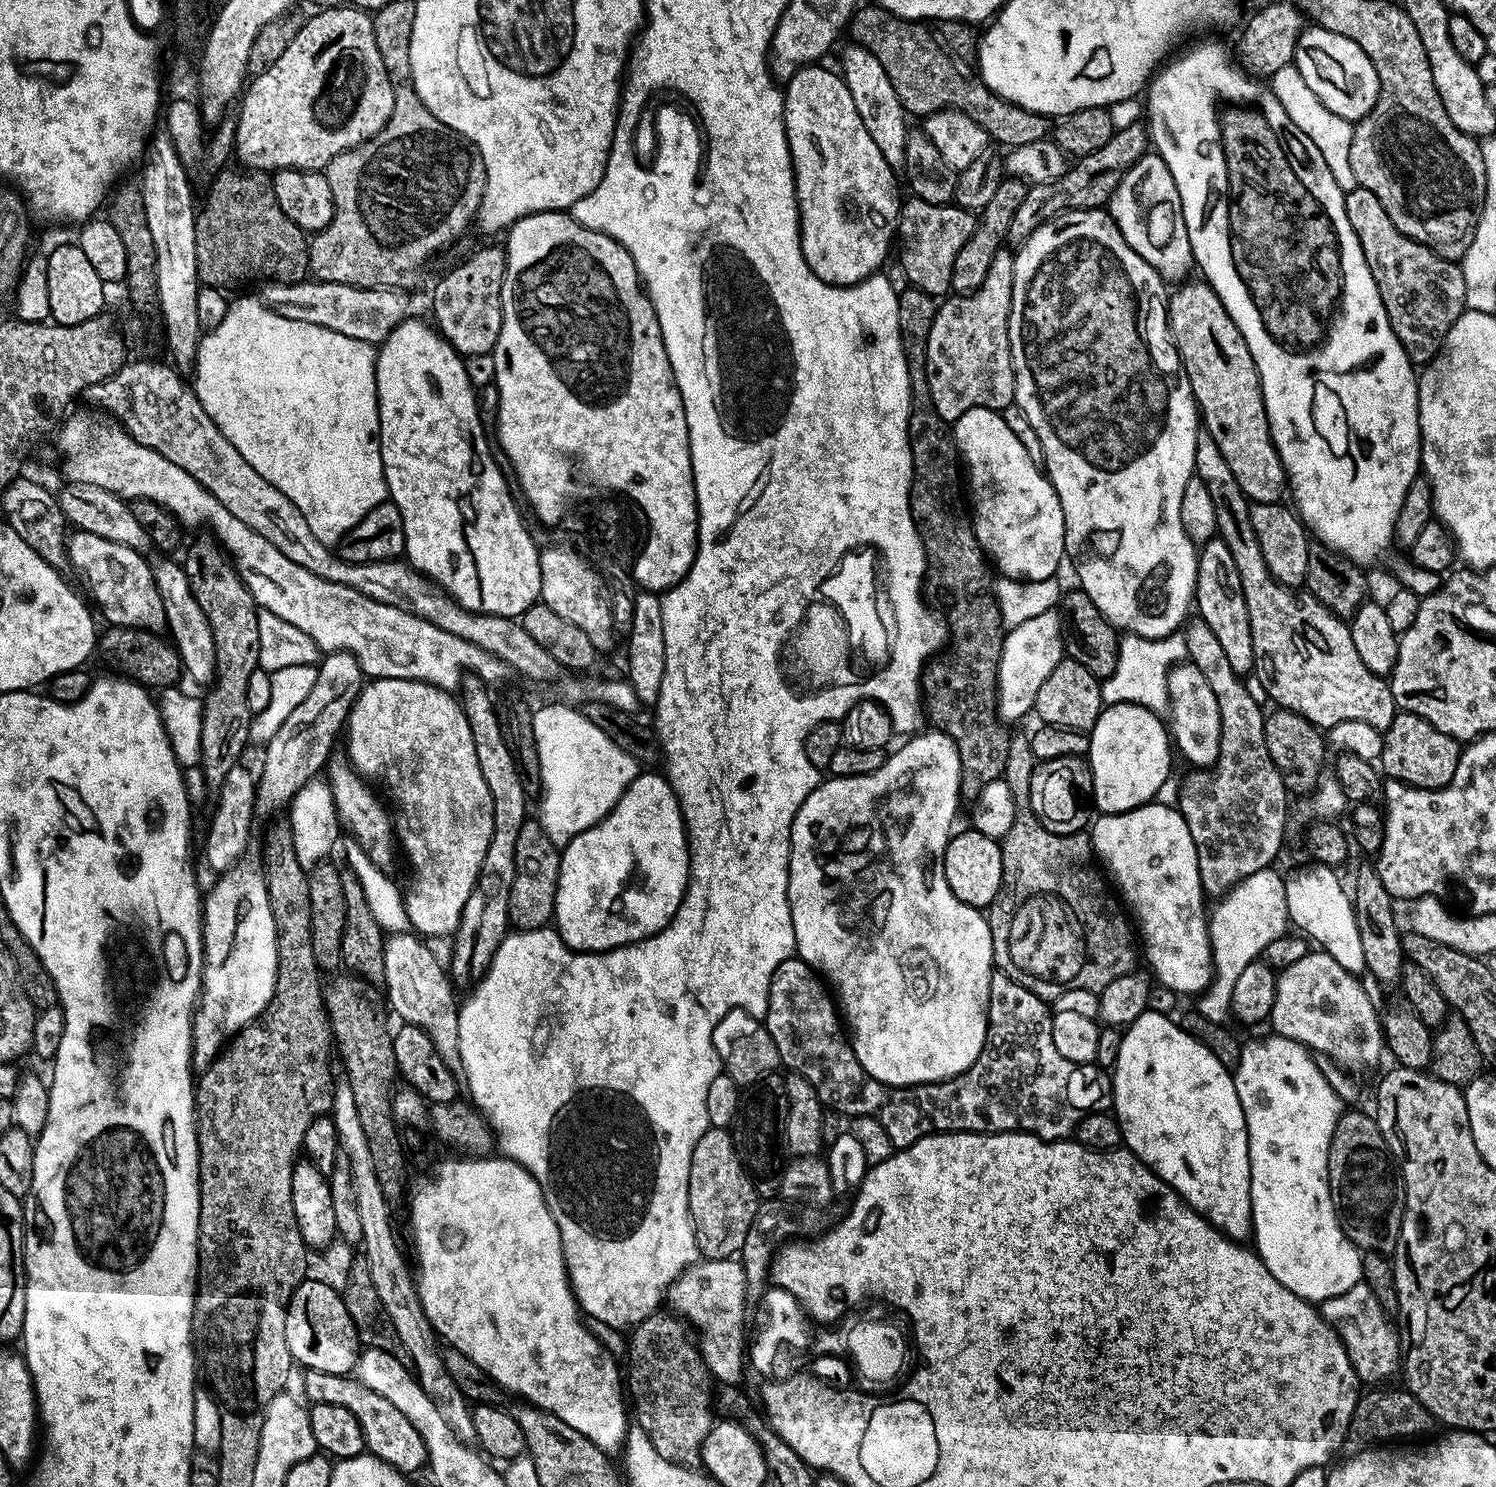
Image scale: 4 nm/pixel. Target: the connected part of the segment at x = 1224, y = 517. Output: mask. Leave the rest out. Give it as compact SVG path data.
M1197 431L1194 462L1195 475L1206 482L1214 501L1219 539L1230 546L1230 555L1238 565L1250 614L1250 638L1254 638L1254 676L1262 682L1269 701L1302 714L1321 730L1342 722L1366 722L1387 730L1398 711L1389 681L1366 670L1358 650L1354 650L1352 629L1341 617L1322 606L1311 592L1295 592L1272 577L1262 558L1262 546L1258 546L1258 534L1250 523L1250 501L1242 494L1230 466L1226 466L1218 442L1206 431Z

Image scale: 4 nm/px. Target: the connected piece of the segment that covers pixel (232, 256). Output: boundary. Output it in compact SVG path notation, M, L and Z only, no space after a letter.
M225 167L211 177L213 180L208 188L208 201L205 202L204 209L201 207L196 213L195 249L199 283L221 290L227 289L227 284L240 284L243 280L299 284L309 275L309 237L301 228L294 226L294 222L286 218L282 206L278 206L278 198L274 198L274 186L269 173L232 167Z

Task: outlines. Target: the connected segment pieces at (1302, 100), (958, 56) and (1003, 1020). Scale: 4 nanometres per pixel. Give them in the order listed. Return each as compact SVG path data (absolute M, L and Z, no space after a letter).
M1295 63L1282 66L1282 70L1278 70L1278 74L1271 76L1270 87L1278 98L1278 102L1282 102L1282 110L1286 110L1286 114L1290 114L1290 122L1294 122L1294 126L1298 126L1298 130L1302 130L1302 134L1306 134L1306 138L1310 138L1310 142L1314 142L1314 146L1318 146L1318 150L1322 150L1322 158L1326 158L1326 166L1330 166L1330 174L1334 174L1334 182L1338 182L1338 186L1344 193L1354 190L1358 185L1354 178L1354 170L1350 170L1353 121L1338 118L1338 114L1326 110L1326 106L1322 106L1322 102L1314 94L1314 90L1310 90L1310 86L1306 86Z
M875 2L857 7L850 21L851 39L861 44L878 62L882 62L882 70L886 70L890 82L894 82L894 90L902 102L905 113L923 118L942 111L943 108L956 108L965 112L978 126L984 128L993 141L1005 144L1005 149L1011 150L1018 146L1026 146L1026 142L1038 142L1045 139L1050 132L1049 117L1039 116L1033 112L1022 110L1017 104L1006 102L1000 96L995 96L978 75L978 36L969 25L959 20L942 20L928 23L922 20L903 20L892 12L880 8Z
M993 971L990 982L990 998L988 999L988 1037L984 1043L982 1054L978 1054L976 1061L966 1069L961 1076L952 1080L940 1080L936 1084L913 1084L906 1088L897 1088L891 1094L892 1104L900 1108L900 1136L898 1132L898 1144L900 1148L908 1148L914 1142L918 1142L924 1136L935 1136L938 1132L978 1132L987 1134L989 1132L1031 1132L1032 1135L1040 1137L1041 1140L1062 1140L1071 1137L1079 1126L1081 1118L1090 1112L1097 1110L1108 1110L1112 1106L1112 1081L1109 1073L1099 1072L1096 1066L1077 1066L1062 1058L1054 1046L1054 1034L1052 1033L1053 1013L1048 1012L1049 1005L1040 997L1035 996L1030 990L1026 990L1018 982L1014 982L1006 973Z

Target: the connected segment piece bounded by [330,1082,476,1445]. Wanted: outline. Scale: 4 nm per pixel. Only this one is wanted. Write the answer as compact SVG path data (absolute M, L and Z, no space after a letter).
M340 1082L332 1090L332 1111L330 1113L334 1126L338 1130L340 1151L350 1158L350 1174L354 1182L355 1193L358 1194L358 1215L362 1217L362 1258L368 1263L370 1278L374 1281L374 1290L378 1290L378 1298L382 1298L382 1306L402 1342L406 1346L406 1354L412 1359L411 1367L419 1380L421 1388L430 1396L438 1411L446 1418L454 1434L466 1445L476 1440L476 1431L472 1421L472 1408L468 1397L458 1390L454 1378L446 1374L444 1357L434 1335L430 1322L422 1310L422 1302L416 1293L416 1286L409 1267L406 1268L404 1256L400 1253L400 1244L396 1241L396 1232L392 1229L392 1212L388 1209L390 1198L382 1190L376 1173L376 1163L370 1154L370 1146L366 1142L366 1134L362 1130L362 1121L358 1118L358 1105L354 1102L354 1090L348 1083Z

